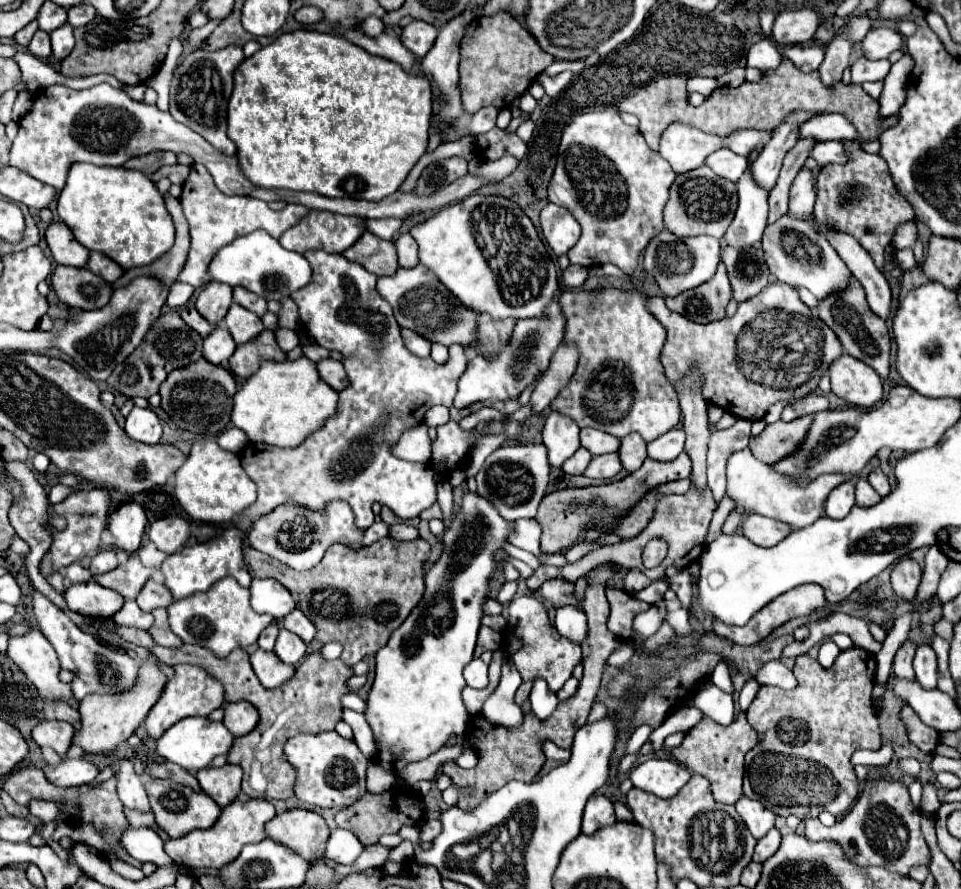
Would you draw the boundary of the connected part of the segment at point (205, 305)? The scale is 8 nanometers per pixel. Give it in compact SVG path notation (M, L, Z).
M209 282L197 296L197 310L199 314L211 322L213 326L217 322L221 322L229 310L229 306L233 304L233 288L231 286L223 286L219 282Z

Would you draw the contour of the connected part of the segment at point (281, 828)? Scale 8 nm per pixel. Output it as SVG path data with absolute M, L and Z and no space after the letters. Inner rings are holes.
M293 808L269 820L265 834L289 850L295 850L301 858L307 858L307 862L317 862L323 858L329 828L317 812Z

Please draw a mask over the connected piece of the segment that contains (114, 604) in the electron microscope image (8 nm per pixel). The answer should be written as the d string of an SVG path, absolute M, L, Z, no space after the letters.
M93 580L67 588L65 600L71 612L79 612L91 618L111 618L125 604L123 596L115 594L111 588L99 586Z

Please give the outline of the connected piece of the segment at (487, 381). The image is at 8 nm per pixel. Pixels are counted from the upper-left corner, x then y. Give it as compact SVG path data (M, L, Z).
M557 296L553 304L547 306L543 318L529 318L529 320L519 320L515 326L515 334L511 336L509 344L503 346L501 354L497 360L489 362L483 356L473 356L469 360L467 370L459 378L459 390L453 400L455 408L465 408L473 402L497 398L497 400L507 400L507 398L517 398L525 386L543 370L547 370L551 356L559 348L563 340L563 328L565 328L565 318L563 312L557 304Z

